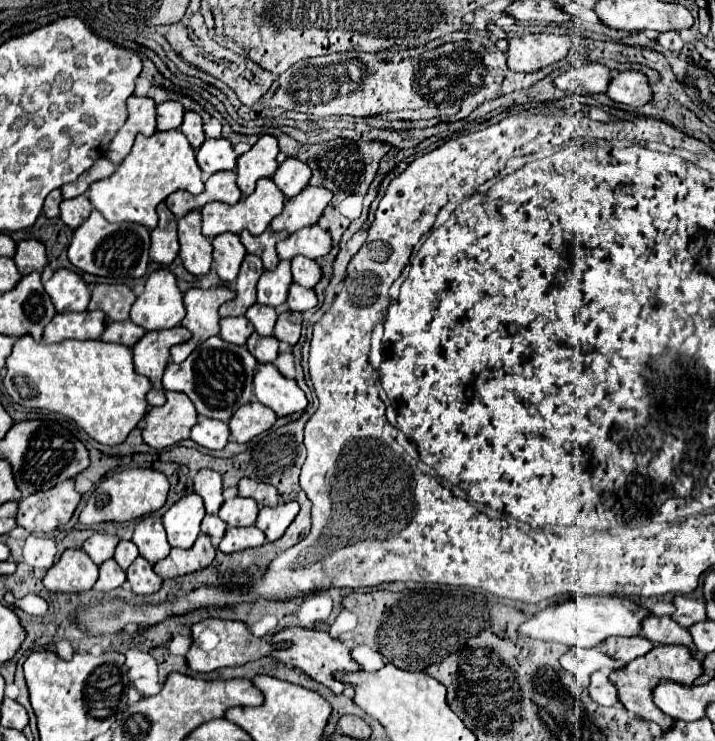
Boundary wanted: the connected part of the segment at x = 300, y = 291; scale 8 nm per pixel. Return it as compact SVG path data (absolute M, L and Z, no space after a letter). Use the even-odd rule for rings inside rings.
M292 283L286 303L288 303L290 311L300 311L300 313L304 313L304 311L308 311L308 309L314 309L316 303L318 303L318 299L316 299L316 293L314 293L312 289L304 289L304 287Z

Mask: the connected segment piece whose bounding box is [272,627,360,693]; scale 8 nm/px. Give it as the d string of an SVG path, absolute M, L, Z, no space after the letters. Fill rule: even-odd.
M286 627L280 633L276 633L272 637L272 641L288 641L290 647L288 649L278 649L272 651L272 657L276 661L282 663L292 663L292 667L300 669L302 673L306 673L308 677L312 677L316 683L322 683L324 687L332 689L334 693L342 693L344 691L344 683L336 681L332 677L334 671L358 671L358 663L354 663L354 659L350 657L350 651L346 649L344 643L332 639L326 631L316 631L316 629L302 629L302 627Z

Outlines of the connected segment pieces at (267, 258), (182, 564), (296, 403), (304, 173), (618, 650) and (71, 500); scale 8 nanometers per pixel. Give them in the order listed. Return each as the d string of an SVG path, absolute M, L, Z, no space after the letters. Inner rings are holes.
M242 231L240 233L240 241L242 241L242 245L246 247L246 251L248 253L252 253L252 255L258 255L262 261L264 261L264 269L274 269L276 265L278 265L278 255L276 255L276 243L278 241L282 241L282 239L286 239L288 237L288 233L272 233L272 231L264 231L262 235L258 235L258 237L254 237L254 235L250 235L248 231Z
M200 535L192 549L188 549L188 551L172 549L166 559L162 559L160 563L154 565L154 571L162 579L182 577L182 575L188 575L188 573L194 573L194 571L208 567L214 561L214 553L216 553L216 549L212 547L210 537Z
M258 365L254 375L254 395L278 417L304 411L308 405L298 383L294 379L286 379L274 365Z
M288 157L278 167L278 171L276 171L276 175L272 179L284 191L284 195L290 199L290 197L296 197L308 185L310 177L312 177L310 167L304 161Z
M638 635L638 637L616 637L616 639L606 639L602 643L602 651L606 655L610 655L612 659L618 659L618 661L624 661L626 665L630 661L634 661L636 657L646 655L652 649L654 649L652 641L648 641L642 635Z
M68 479L48 491L38 491L28 499L18 501L16 525L30 535L52 533L70 521L80 497L82 495L74 489L74 479Z

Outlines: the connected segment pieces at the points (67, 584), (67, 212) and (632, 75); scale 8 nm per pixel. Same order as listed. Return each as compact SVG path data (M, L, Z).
M66 549L58 563L54 563L46 577L44 585L50 591L88 591L98 579L98 565L88 559L82 549Z
M86 195L70 199L70 201L62 201L62 205L60 205L60 219L70 229L80 227L88 219L90 213L92 213L92 203L90 203L90 199Z
M624 71L624 73L616 73L610 79L606 95L614 103L624 103L630 107L642 107L644 103L650 101L652 91L650 91L650 85L648 85L644 73Z

